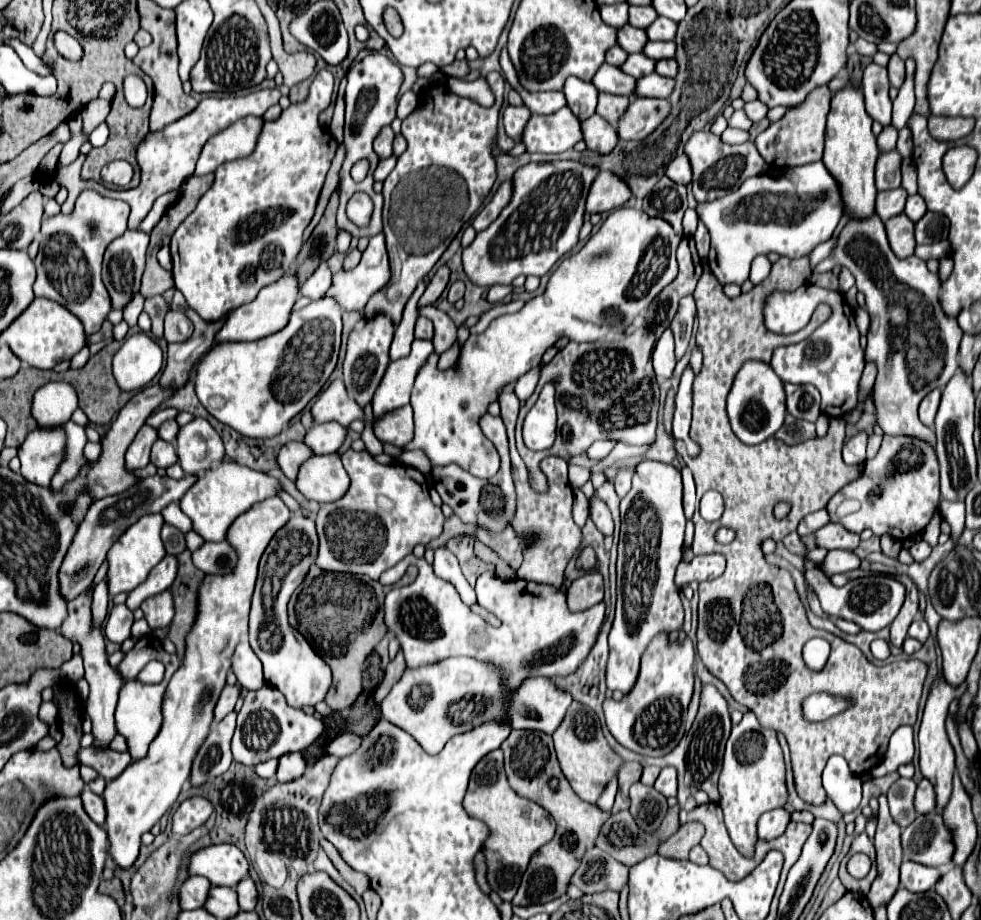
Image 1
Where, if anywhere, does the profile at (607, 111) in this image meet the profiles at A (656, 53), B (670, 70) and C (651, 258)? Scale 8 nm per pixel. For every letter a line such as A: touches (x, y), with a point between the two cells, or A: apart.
A: apart
B: apart
C: apart

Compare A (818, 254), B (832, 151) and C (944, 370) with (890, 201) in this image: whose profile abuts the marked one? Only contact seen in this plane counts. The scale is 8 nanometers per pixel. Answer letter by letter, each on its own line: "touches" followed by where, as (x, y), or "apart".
A: apart
B: touches (874, 202)
C: touches (879, 217)

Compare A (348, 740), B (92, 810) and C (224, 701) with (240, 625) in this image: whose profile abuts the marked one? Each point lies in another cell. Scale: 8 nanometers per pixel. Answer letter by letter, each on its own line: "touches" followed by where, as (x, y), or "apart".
A: apart
B: touches (103, 809)
C: touches (216, 703)

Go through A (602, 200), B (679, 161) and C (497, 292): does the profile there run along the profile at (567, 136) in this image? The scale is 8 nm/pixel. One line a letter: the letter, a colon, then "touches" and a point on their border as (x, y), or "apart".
A: apart
B: apart
C: apart

